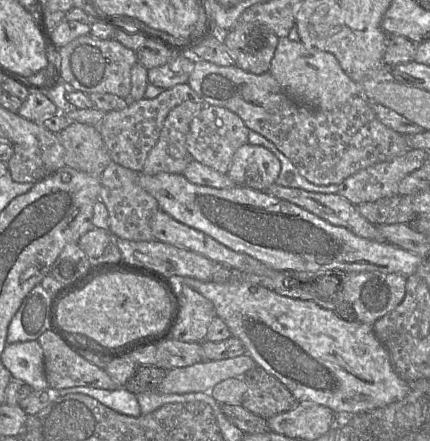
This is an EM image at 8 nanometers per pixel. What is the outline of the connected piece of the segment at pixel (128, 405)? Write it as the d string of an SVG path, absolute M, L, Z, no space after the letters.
M77 386L59 390L59 396L74 393L81 393L95 398L103 405L121 414L132 417L142 415L136 395L125 387L119 387L116 390L106 390Z

